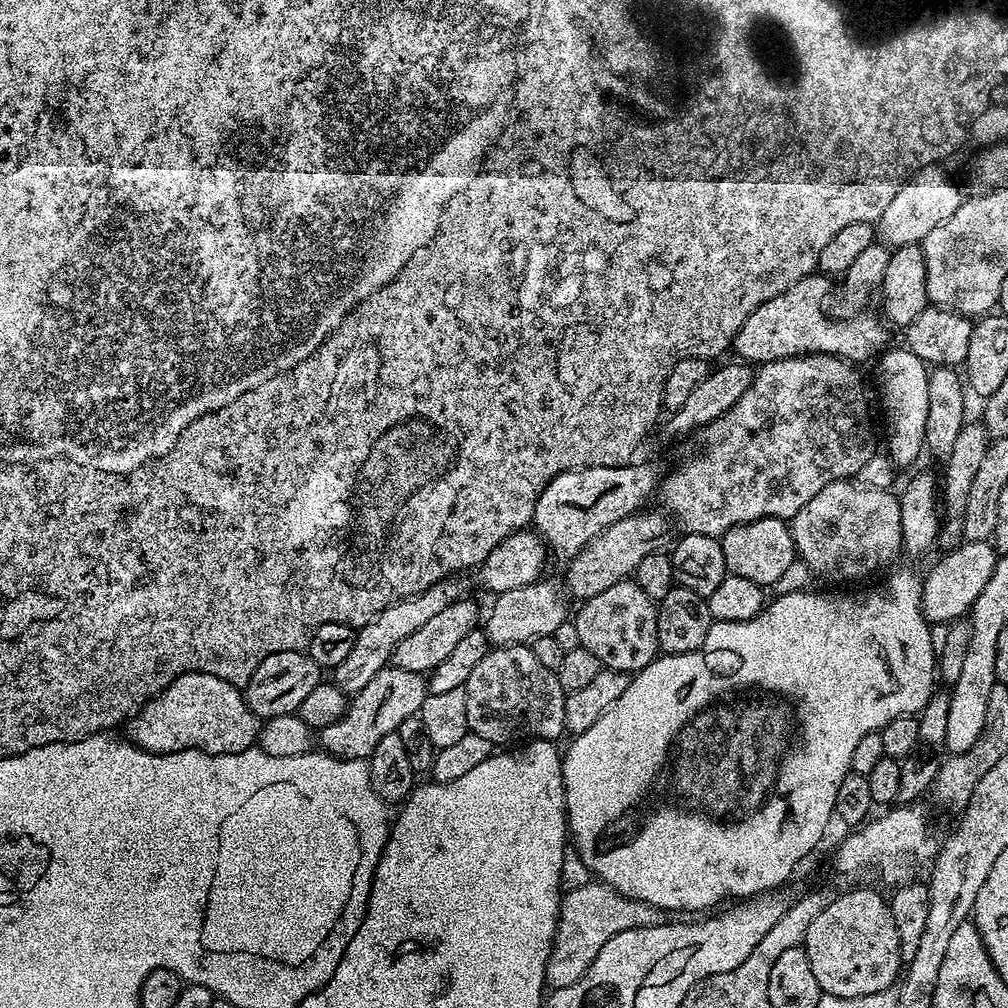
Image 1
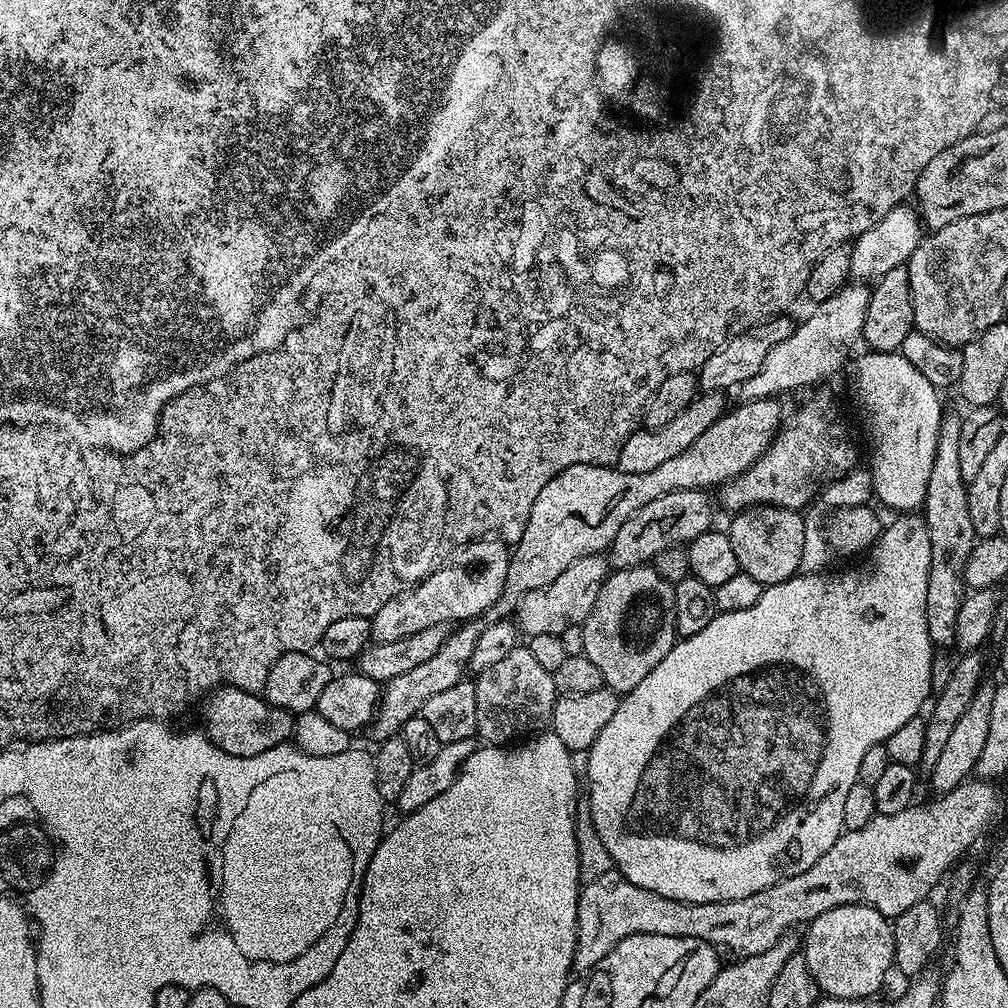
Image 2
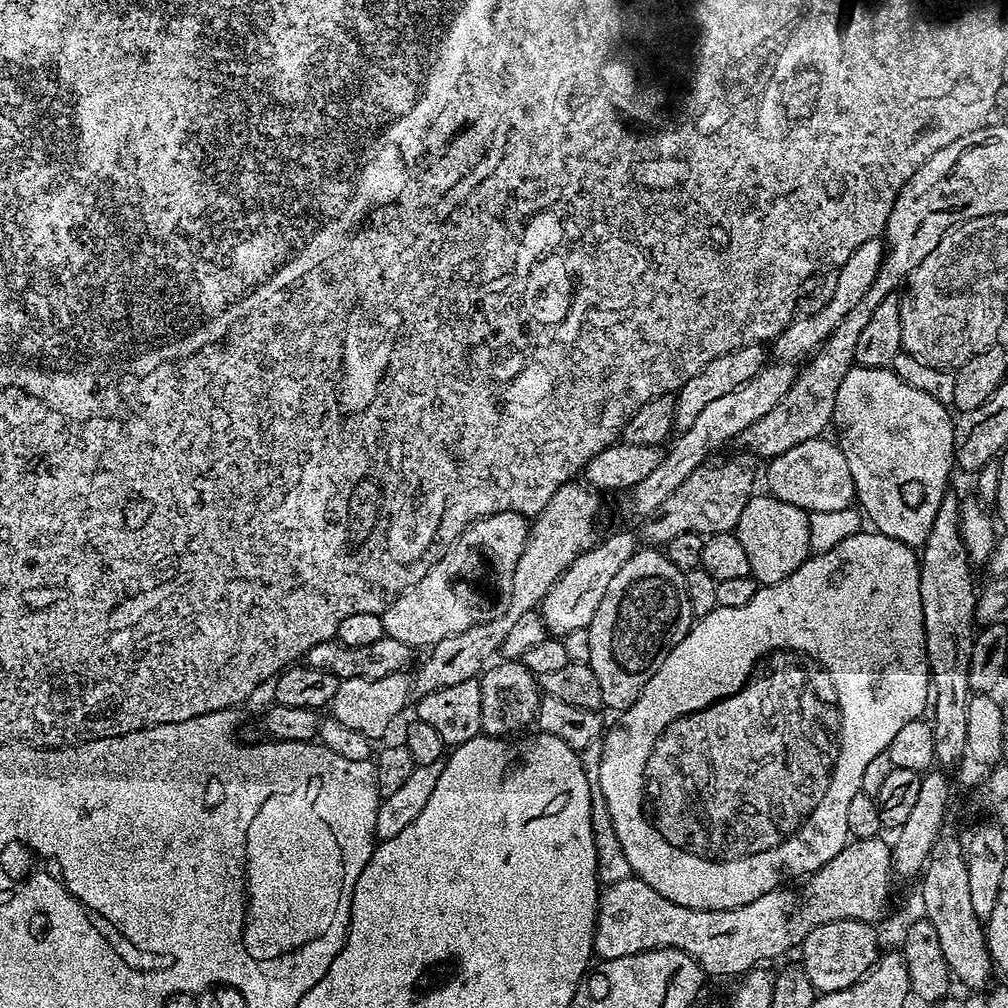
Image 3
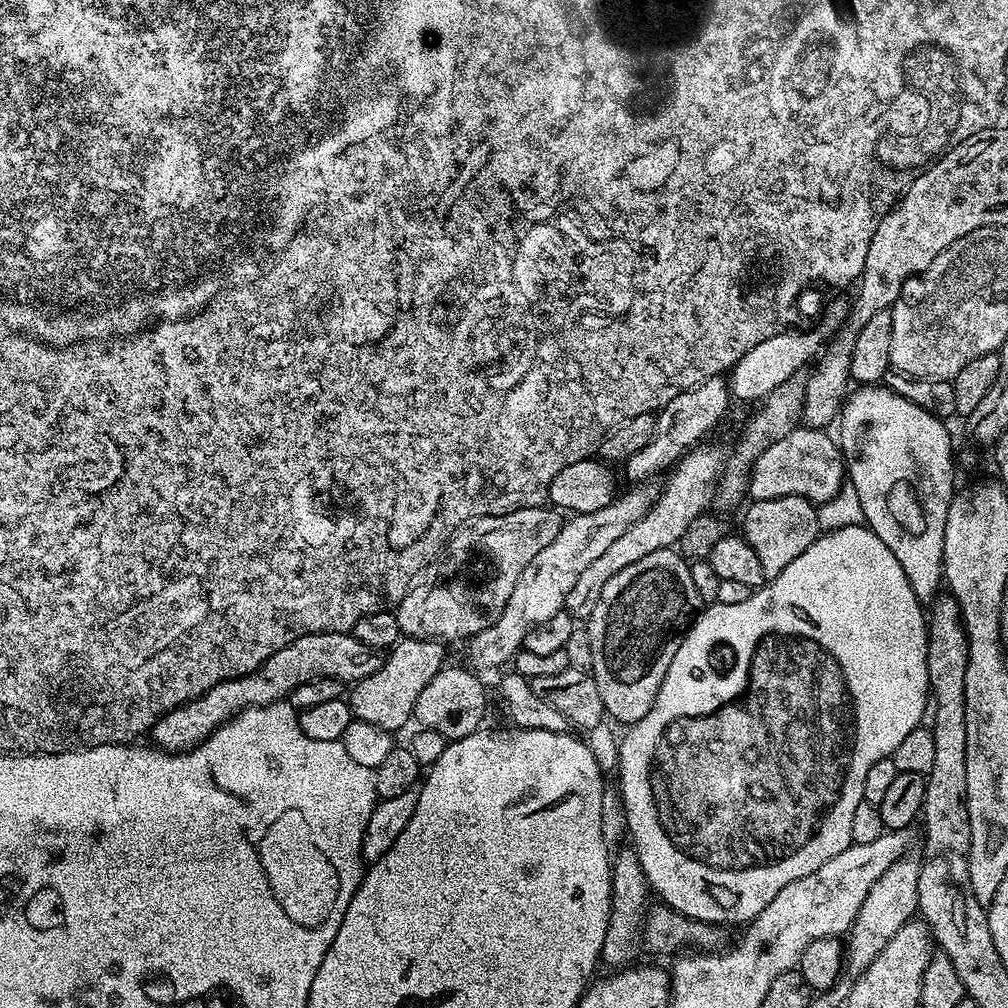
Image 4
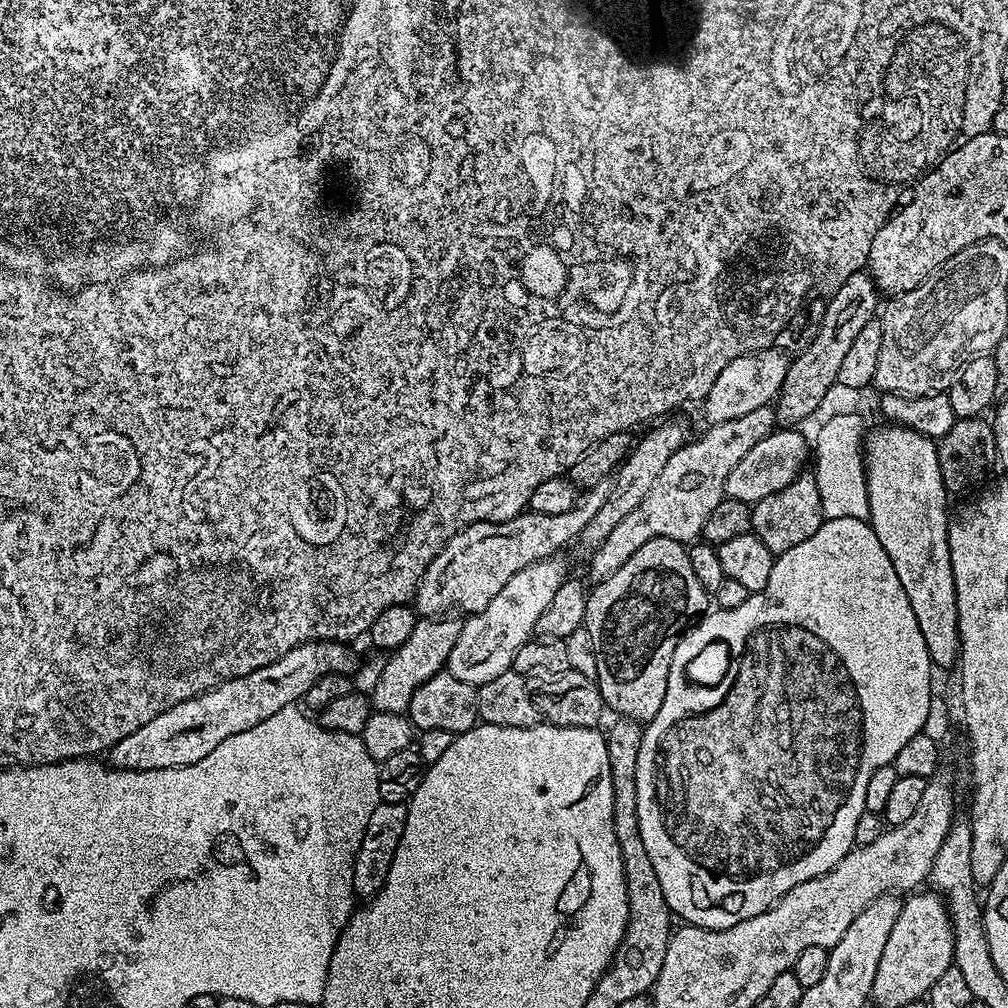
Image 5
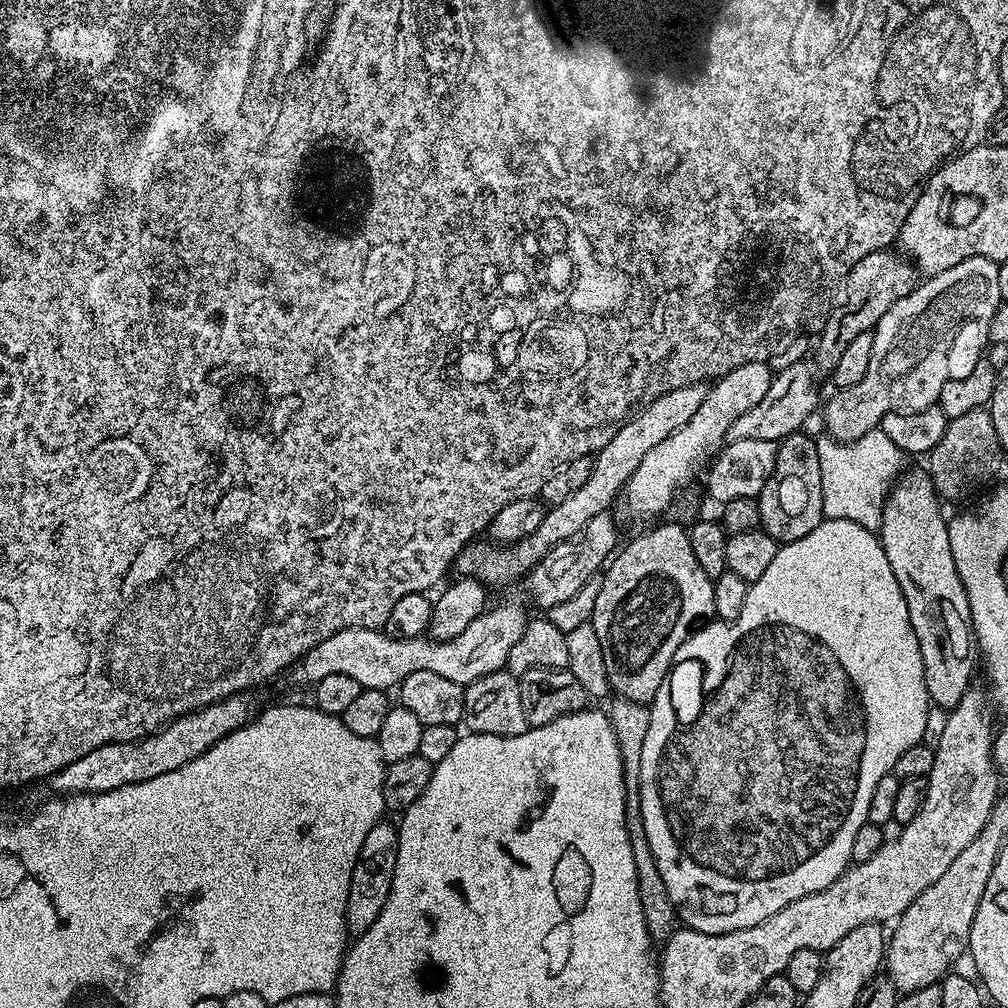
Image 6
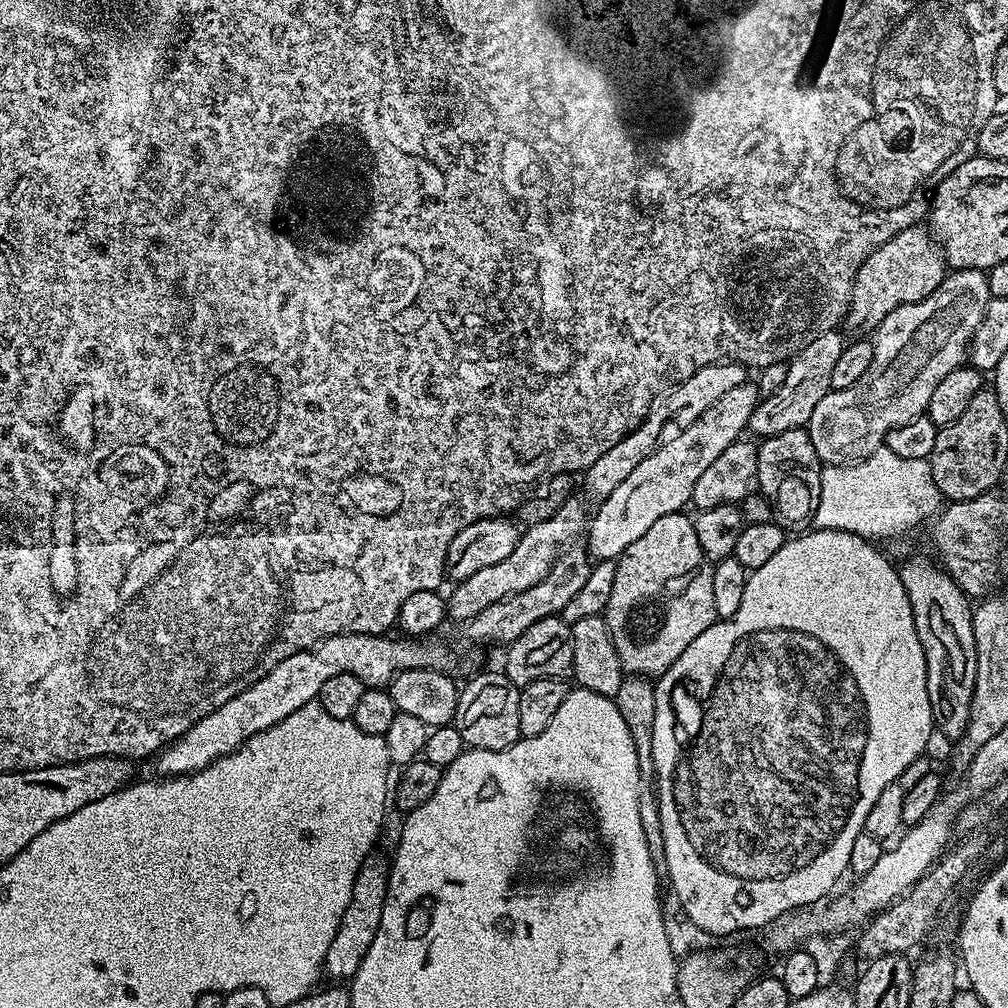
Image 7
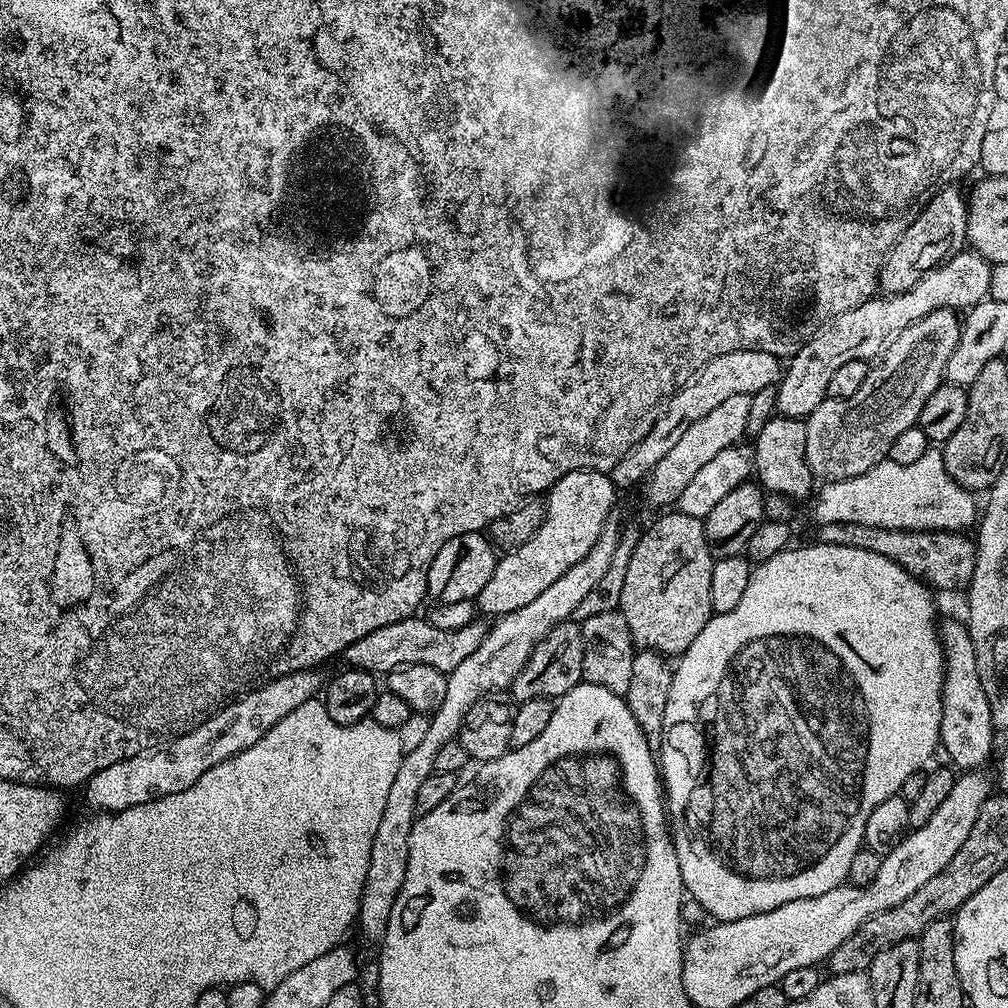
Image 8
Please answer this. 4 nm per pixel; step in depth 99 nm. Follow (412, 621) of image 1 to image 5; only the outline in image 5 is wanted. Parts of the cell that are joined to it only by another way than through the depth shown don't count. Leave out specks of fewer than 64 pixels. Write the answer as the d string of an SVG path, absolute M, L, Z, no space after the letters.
M611 479L598 481L585 491L588 492L585 496L583 493L579 497L576 507L566 510L566 514L542 514L524 510L521 516L512 514L507 518L497 519L500 520L497 524L492 521L492 518L486 518L482 522L466 526L461 532L454 534L450 542L446 542L444 549L437 554L434 562L430 562L430 566L424 572L424 577L420 580L414 597L414 607L417 613L421 617L431 618L451 613L453 610L457 613L464 612L463 614L475 614L486 610L486 606L490 606L490 598L494 598L494 594L498 594L498 590L502 590L502 586L506 586L506 582L510 582L510 578L514 578L514 574L518 574L522 566L530 566L534 562L545 560L547 556L557 555L564 550L560 548L566 547L571 540L572 543L579 541L582 530L586 530L586 522L590 522L590 518L598 514L598 510L606 502L611 489Z

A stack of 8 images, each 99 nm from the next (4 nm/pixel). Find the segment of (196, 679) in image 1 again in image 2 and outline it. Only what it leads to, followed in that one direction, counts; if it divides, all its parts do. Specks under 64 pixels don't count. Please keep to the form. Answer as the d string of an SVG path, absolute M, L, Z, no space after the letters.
M221 686L215 689L203 704L202 731L211 744L218 746L226 754L257 756L292 740L293 713L268 703L263 695L244 692L241 688Z

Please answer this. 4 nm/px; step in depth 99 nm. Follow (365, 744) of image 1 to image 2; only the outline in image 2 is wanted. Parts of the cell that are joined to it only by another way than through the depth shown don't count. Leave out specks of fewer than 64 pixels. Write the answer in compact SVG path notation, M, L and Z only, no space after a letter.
M473 618L467 622L461 623L457 630L449 631L446 642L442 644L438 650L438 654L434 654L434 658L429 658L426 662L421 662L415 670L409 670L407 674L398 674L398 678L390 678L383 685L380 694L380 703L376 705L376 714L372 718L370 725L370 733L374 738L373 741L379 742L388 740L392 736L399 733L401 726L406 722L410 722L410 718L420 715L422 706L426 702L426 698L434 698L434 694L438 694L441 690L447 690L449 686L454 686L459 680L465 679L466 669L472 657L472 651L476 648L476 640L482 634L485 621L480 618Z

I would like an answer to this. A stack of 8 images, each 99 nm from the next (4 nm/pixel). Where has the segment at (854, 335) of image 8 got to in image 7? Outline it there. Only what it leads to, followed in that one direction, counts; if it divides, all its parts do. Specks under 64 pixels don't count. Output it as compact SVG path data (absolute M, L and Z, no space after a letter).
M836 330L822 334L792 357L787 365L789 368L784 381L769 396L767 393L756 405L754 414L750 414L747 427L749 433L753 432L756 438L763 438L782 434L782 430L803 428L807 425L810 414L814 414L814 406L818 406L818 402L822 402L822 398L830 391L830 374L846 343L845 337L840 337L840 334Z

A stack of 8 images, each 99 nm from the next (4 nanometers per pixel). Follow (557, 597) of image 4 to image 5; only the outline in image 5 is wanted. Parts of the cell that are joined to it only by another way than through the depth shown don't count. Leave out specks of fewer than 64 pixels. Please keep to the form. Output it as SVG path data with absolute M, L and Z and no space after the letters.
M560 554L547 556L545 560L522 566L522 570L518 570L518 574L514 574L514 578L510 578L494 598L490 598L490 606L486 606L486 610L469 615L461 623L458 642L454 642L454 650L450 650L446 671L462 682L477 686L509 671L514 654L518 654L525 642L533 639L538 618L542 618L546 606L554 602L558 588L569 579L570 572L562 557Z

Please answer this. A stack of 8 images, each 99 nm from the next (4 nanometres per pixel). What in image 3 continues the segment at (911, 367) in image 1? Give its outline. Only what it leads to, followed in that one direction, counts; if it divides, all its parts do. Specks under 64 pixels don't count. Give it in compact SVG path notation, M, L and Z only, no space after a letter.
M854 366L846 374L846 378L842 378L842 386L838 386L838 398L834 398L834 414L832 415L831 427L836 428L838 443L842 454L846 454L846 462L850 466L850 474L854 478L854 486L856 487L856 500L862 509L863 515L872 519L871 527L877 532L886 534L895 540L901 540L903 544L909 548L919 549L925 542L926 536L930 534L930 528L934 526L934 518L938 515L938 506L942 502L942 498L949 491L948 475L954 472L954 461L956 459L956 451L954 450L954 416L951 411L942 402L938 402L934 398L930 398L930 394L926 394L926 390L918 390L914 386L910 386L891 367L887 368L862 368Z

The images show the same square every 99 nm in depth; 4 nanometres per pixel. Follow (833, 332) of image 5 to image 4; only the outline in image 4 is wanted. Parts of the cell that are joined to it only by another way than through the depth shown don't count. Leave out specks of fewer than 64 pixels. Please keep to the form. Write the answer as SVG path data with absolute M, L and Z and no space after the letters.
M803 371L795 372L782 386L778 386L770 395L759 401L756 413L748 420L736 449L727 453L724 468L720 472L720 478L716 481L715 507L739 509L745 503L748 496L748 478L752 471L752 463L767 450L774 446L786 434L790 434L801 423L804 414L804 382L806 376Z

